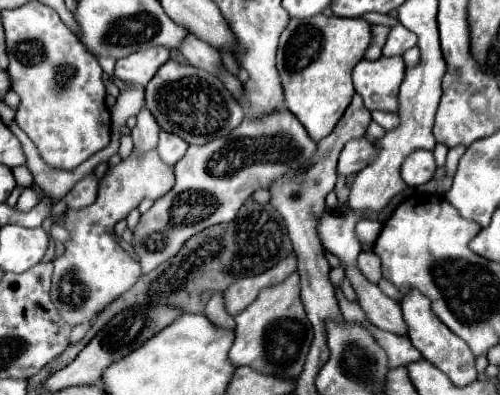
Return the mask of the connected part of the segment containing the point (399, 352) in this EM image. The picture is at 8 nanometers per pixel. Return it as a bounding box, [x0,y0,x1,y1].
[355,322,421,368]

